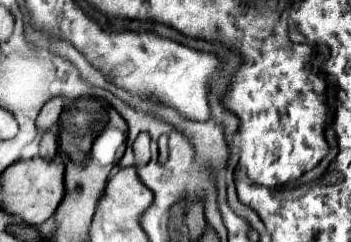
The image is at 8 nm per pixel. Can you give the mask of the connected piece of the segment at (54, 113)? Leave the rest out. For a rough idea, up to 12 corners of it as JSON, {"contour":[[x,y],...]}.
{"contour":[[52,98],[38,116],[40,132],[50,130],[62,112],[64,98]]}

